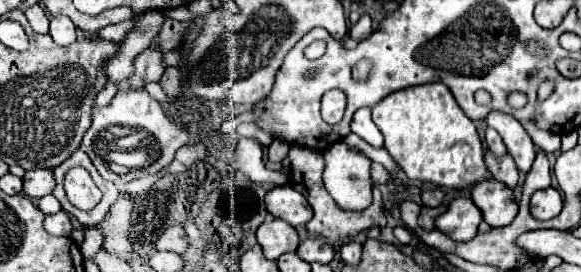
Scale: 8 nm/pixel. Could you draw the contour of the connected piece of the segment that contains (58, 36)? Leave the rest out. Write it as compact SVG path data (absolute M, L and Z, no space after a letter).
M54 16L50 20L50 32L52 40L58 46L68 46L72 42L76 42L76 26L66 18L66 16Z

